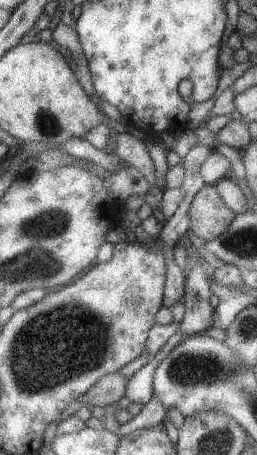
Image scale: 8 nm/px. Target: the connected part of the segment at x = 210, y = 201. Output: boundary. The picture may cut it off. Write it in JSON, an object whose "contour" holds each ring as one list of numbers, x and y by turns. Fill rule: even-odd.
{"contour":[[205,185,188,210,190,230,199,243,207,243,225,233,236,214,223,202,214,186]]}

